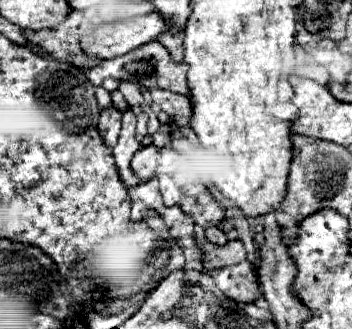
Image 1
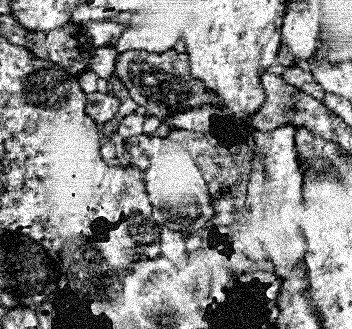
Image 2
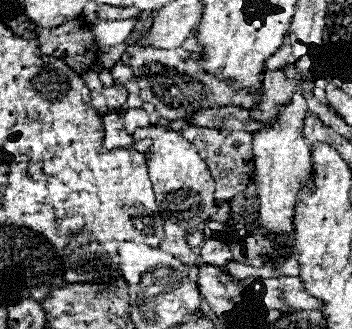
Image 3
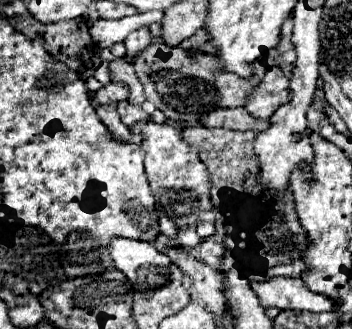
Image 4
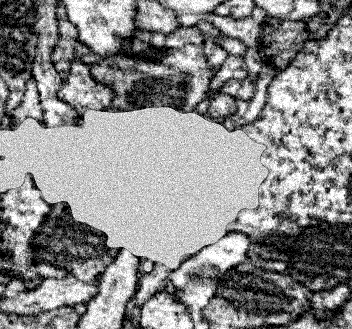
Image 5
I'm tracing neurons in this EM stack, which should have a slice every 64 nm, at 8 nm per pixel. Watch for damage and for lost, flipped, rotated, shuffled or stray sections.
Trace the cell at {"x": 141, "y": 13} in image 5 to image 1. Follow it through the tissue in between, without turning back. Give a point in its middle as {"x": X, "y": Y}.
{"x": 110, "y": 40}

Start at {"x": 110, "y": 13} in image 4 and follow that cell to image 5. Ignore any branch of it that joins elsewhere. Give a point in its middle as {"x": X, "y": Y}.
{"x": 241, "y": 6}

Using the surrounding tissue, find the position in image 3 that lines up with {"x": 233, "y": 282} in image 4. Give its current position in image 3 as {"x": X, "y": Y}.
{"x": 233, "y": 282}

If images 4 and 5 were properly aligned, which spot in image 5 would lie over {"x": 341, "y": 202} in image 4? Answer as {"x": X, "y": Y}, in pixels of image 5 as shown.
{"x": 10, "y": 202}

